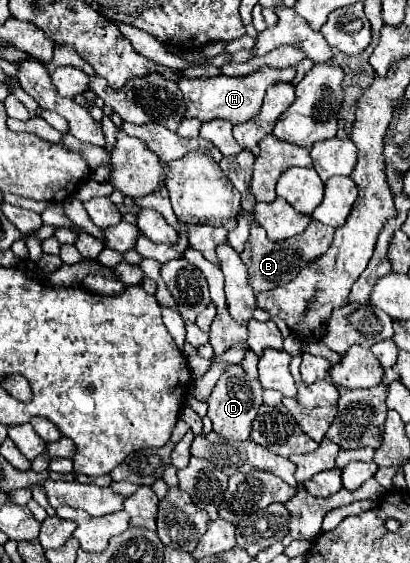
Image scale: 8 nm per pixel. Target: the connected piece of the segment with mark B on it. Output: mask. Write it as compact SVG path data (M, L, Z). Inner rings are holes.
M310 221L308 227L304 229L304 233L286 239L286 241L270 241L266 237L266 231L262 231L262 227L252 227L250 237L246 241L246 247L242 251L242 261L248 267L248 279L250 279L250 287L254 289L254 293L260 291L270 291L274 287L282 287L286 285L294 273L298 273L300 269L304 269L310 261L314 261L316 257L320 257L322 253L326 253L334 239L334 227L322 225L318 221Z

